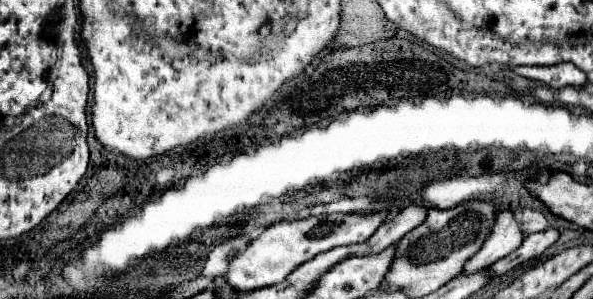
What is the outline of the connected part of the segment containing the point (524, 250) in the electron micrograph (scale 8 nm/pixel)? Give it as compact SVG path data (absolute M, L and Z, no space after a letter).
M545 229L545 231L539 231L539 233L527 235L525 241L523 241L523 245L521 245L515 253L511 253L511 255L503 257L503 261L497 261L495 265L491 265L493 275L503 275L503 273L515 269L515 267L521 265L521 263L539 257L539 255L541 255L545 249L549 249L557 239L559 239L559 231L557 231L557 229Z

